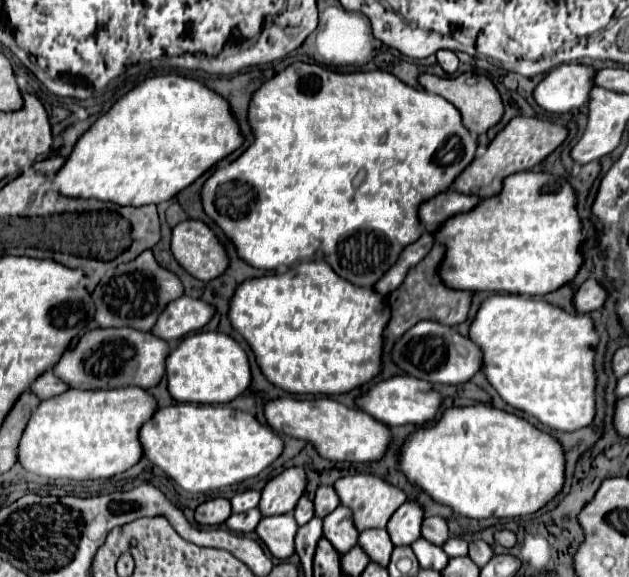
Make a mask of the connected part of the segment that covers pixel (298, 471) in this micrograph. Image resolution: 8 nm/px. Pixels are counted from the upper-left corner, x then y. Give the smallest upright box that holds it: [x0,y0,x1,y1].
[259,467,307,515]

